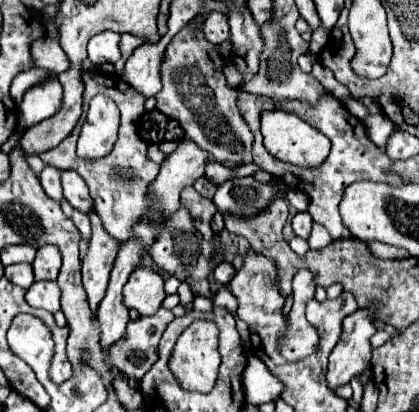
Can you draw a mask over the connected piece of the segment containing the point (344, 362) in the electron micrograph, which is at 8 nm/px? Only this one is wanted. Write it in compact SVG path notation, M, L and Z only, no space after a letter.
M356 309L344 319L342 335L330 353L330 367L326 375L332 391L370 367L370 337L376 329L374 309Z

